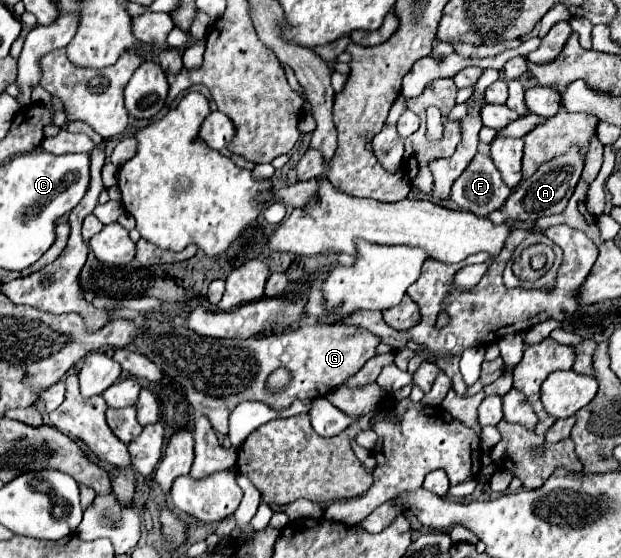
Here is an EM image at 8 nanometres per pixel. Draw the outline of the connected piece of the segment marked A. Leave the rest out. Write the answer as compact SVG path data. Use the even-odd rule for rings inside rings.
M571 146L569 154L563 154L559 158L549 160L547 164L539 166L539 170L531 178L519 182L517 190L509 196L507 206L503 210L491 212L487 218L493 224L503 224L507 218L535 222L541 216L559 214L567 206L567 202L569 202L569 198L571 198L571 194L573 194L573 190L581 178L581 172L583 172L583 156L579 154L579 146Z

